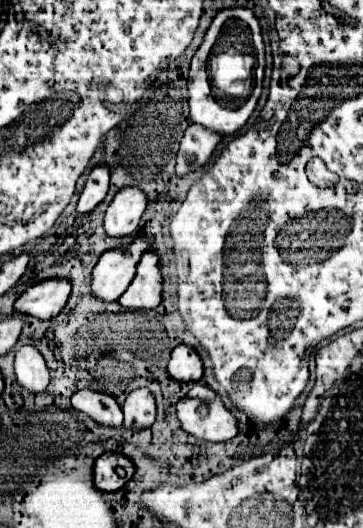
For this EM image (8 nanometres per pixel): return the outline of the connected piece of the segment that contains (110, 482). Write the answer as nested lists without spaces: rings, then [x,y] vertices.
[[[104,453],[94,465],[94,483],[100,491],[120,491],[134,477],[134,463],[120,453]]]

